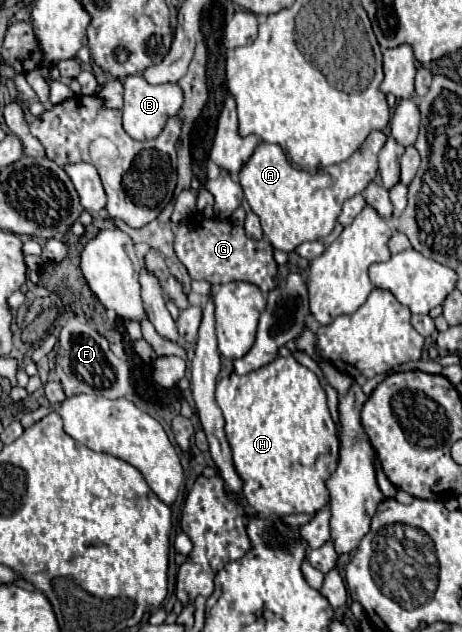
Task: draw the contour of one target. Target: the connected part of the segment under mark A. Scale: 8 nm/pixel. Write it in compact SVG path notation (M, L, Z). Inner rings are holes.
M373 131L365 143L339 165L331 165L317 173L307 173L295 169L285 157L279 145L259 143L251 159L243 165L239 173L239 183L243 187L245 199L255 215L261 219L261 227L271 245L283 253L293 253L297 245L305 241L317 241L327 237L341 213L343 201L363 193L367 183L377 175L377 155L383 149L387 135L383 131ZM313 177L319 177L313 181Z

